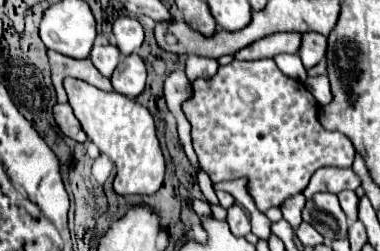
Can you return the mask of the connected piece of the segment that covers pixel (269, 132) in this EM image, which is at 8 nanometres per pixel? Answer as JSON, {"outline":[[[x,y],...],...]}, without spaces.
{"outline":[[[232,60],[210,80],[192,82],[192,98],[182,102],[192,126],[192,146],[198,164],[210,180],[248,180],[248,192],[260,212],[306,190],[312,174],[324,166],[350,168],[356,150],[340,132],[328,132],[318,122],[318,102],[306,86],[282,74],[274,60]]]}

